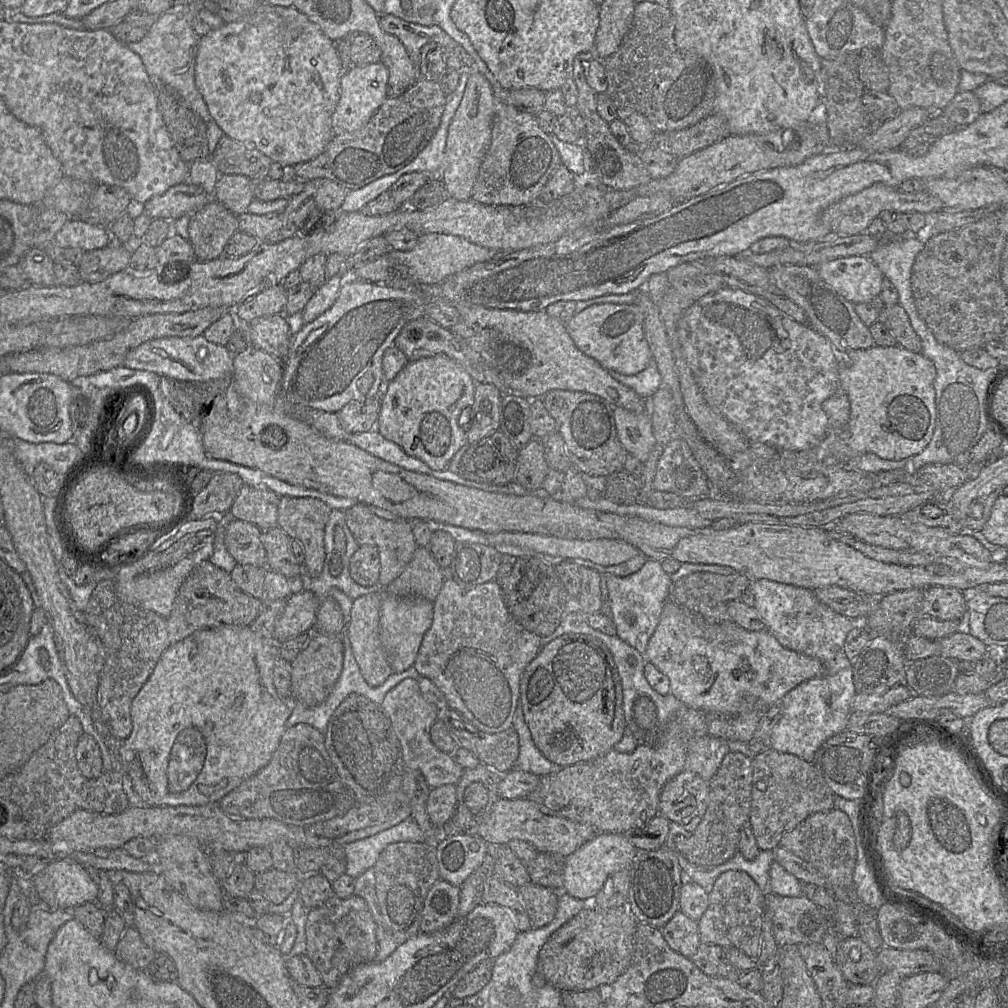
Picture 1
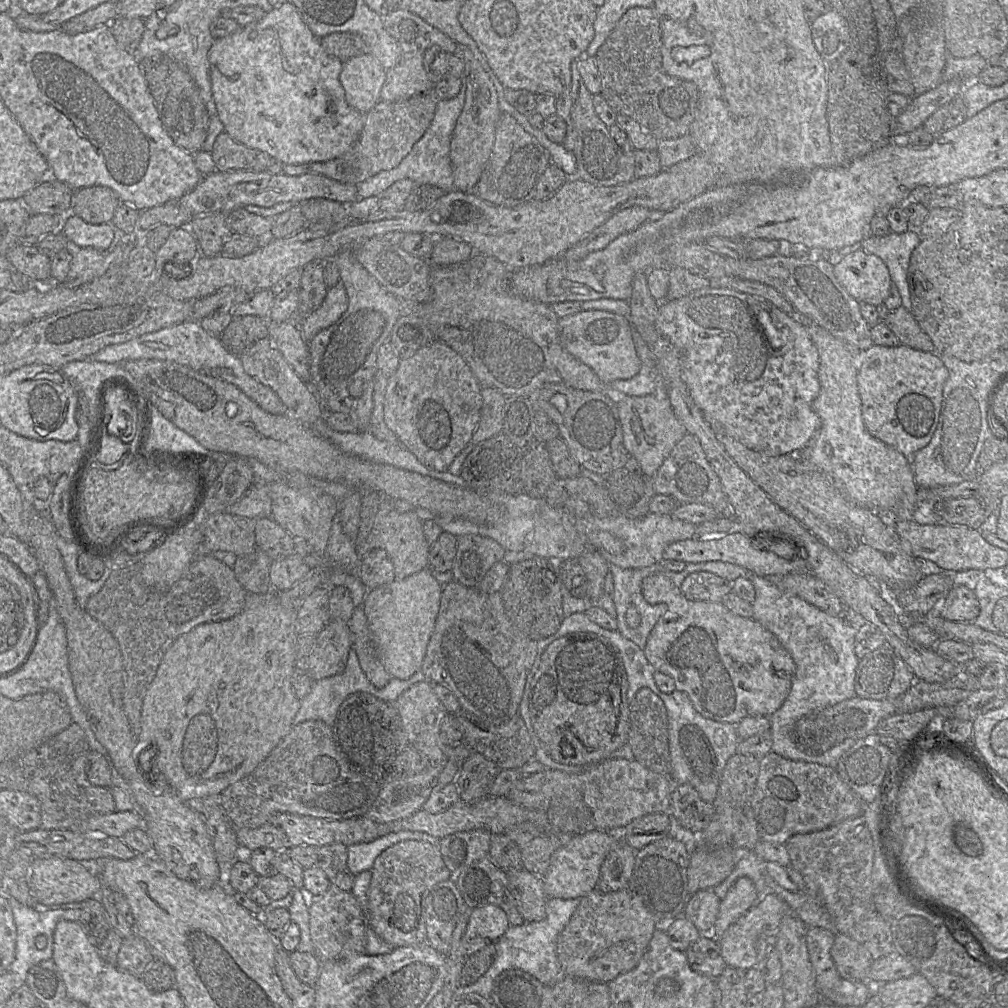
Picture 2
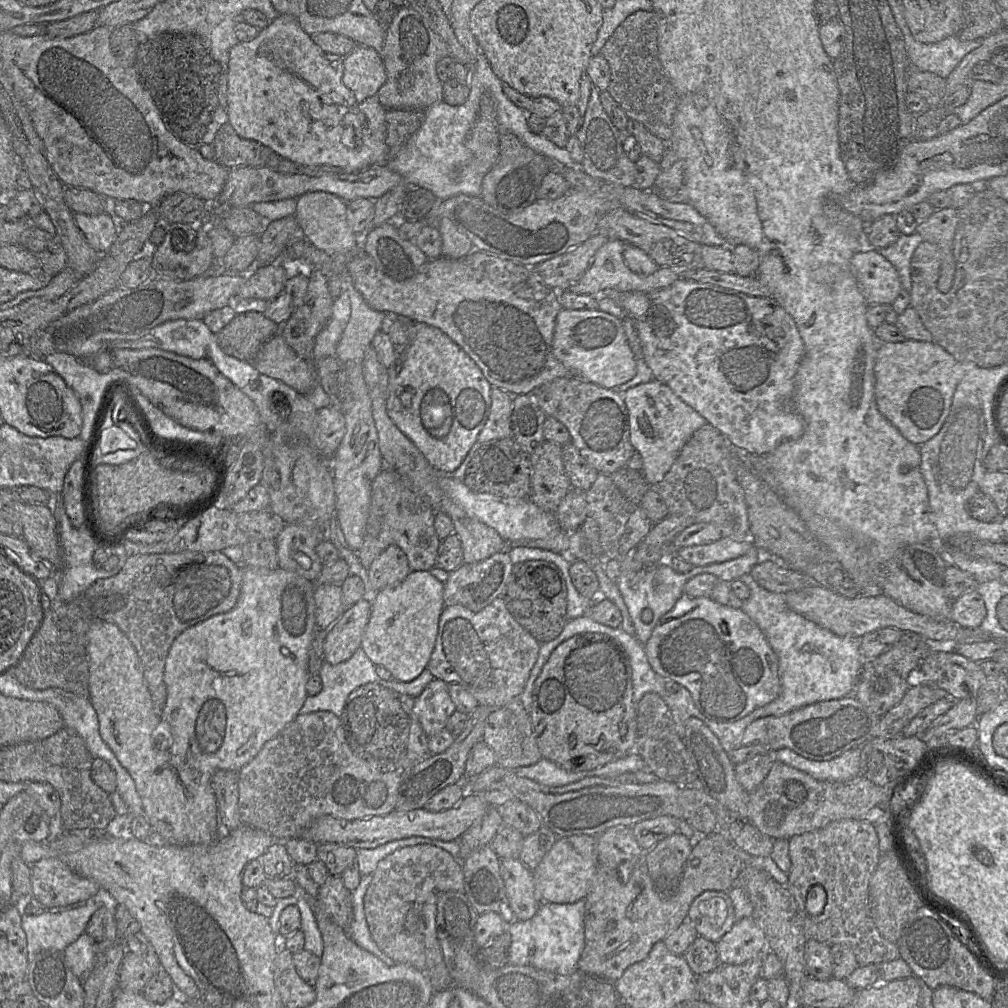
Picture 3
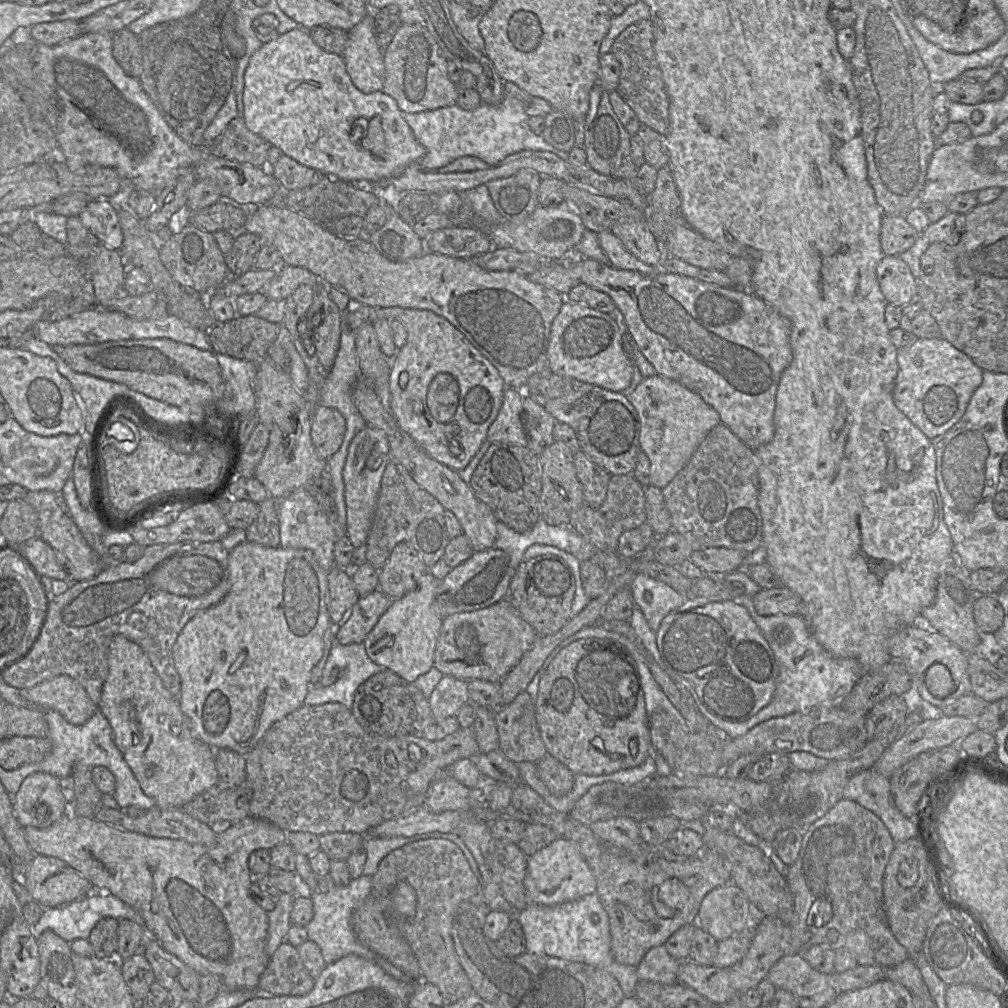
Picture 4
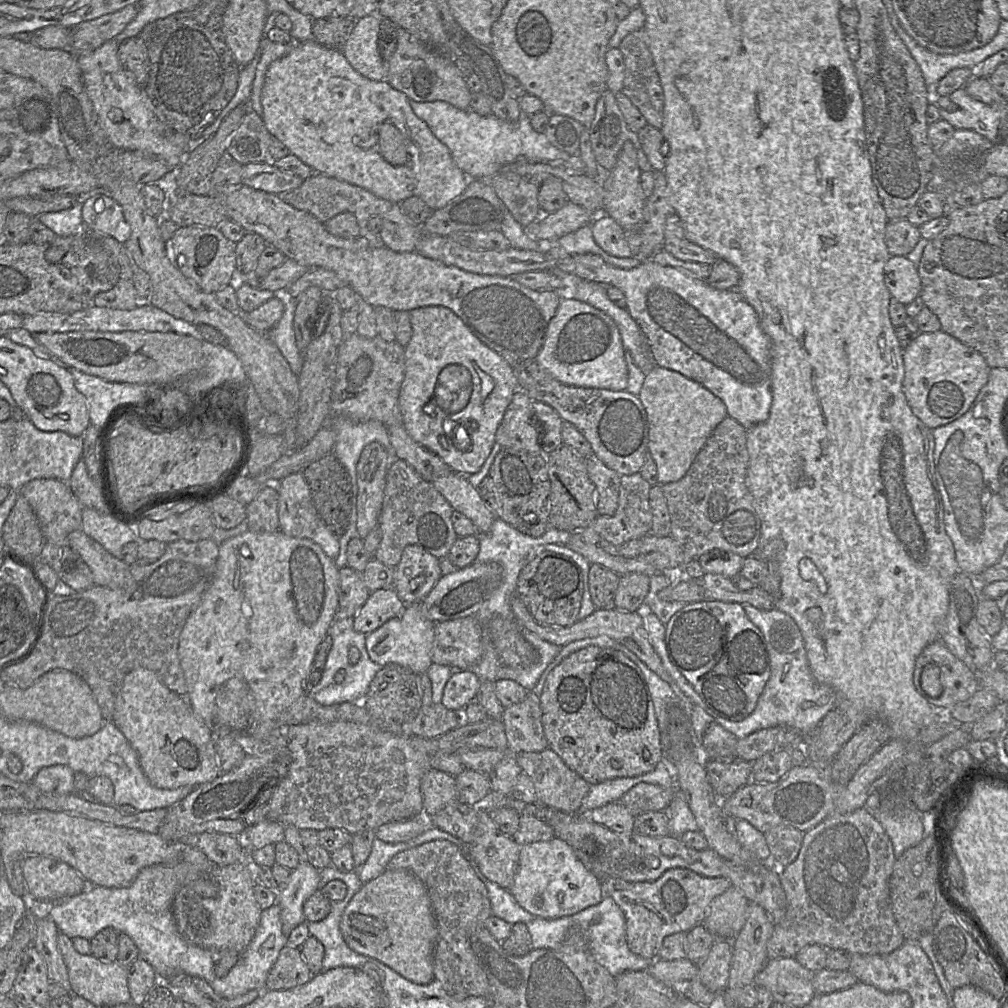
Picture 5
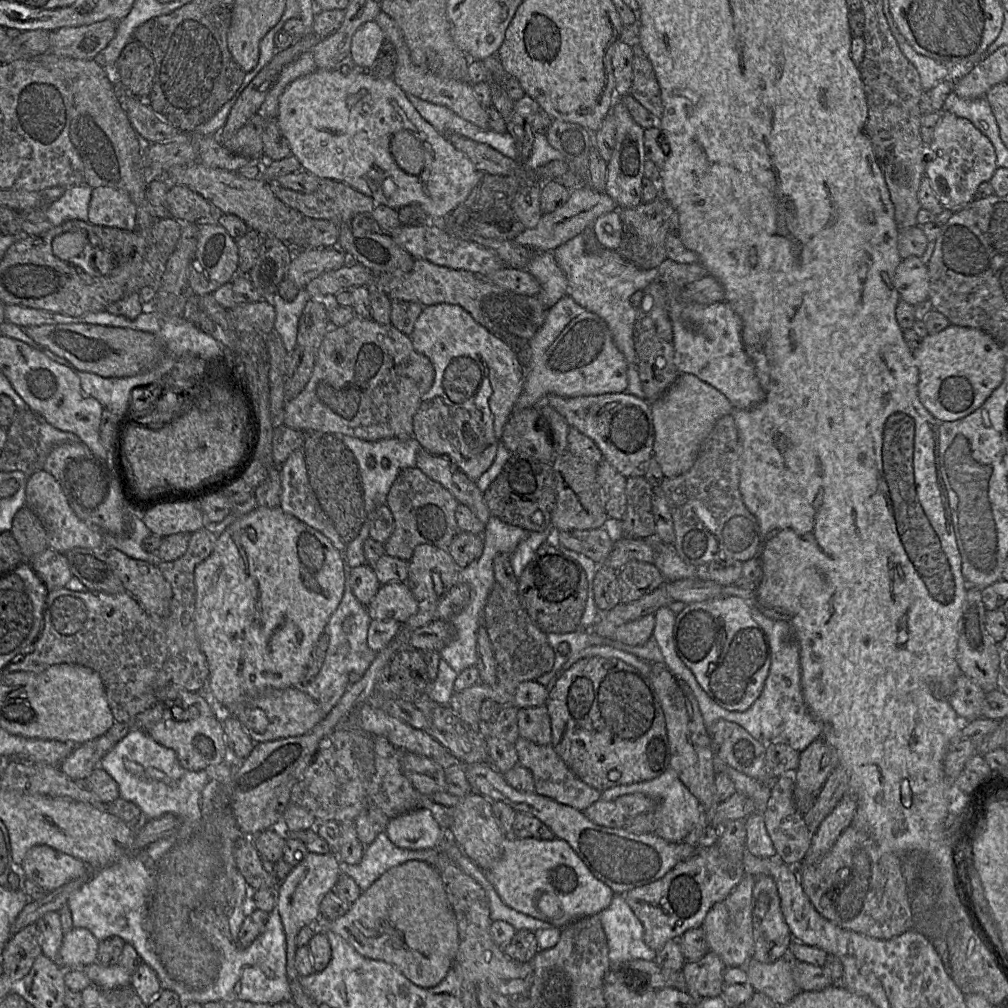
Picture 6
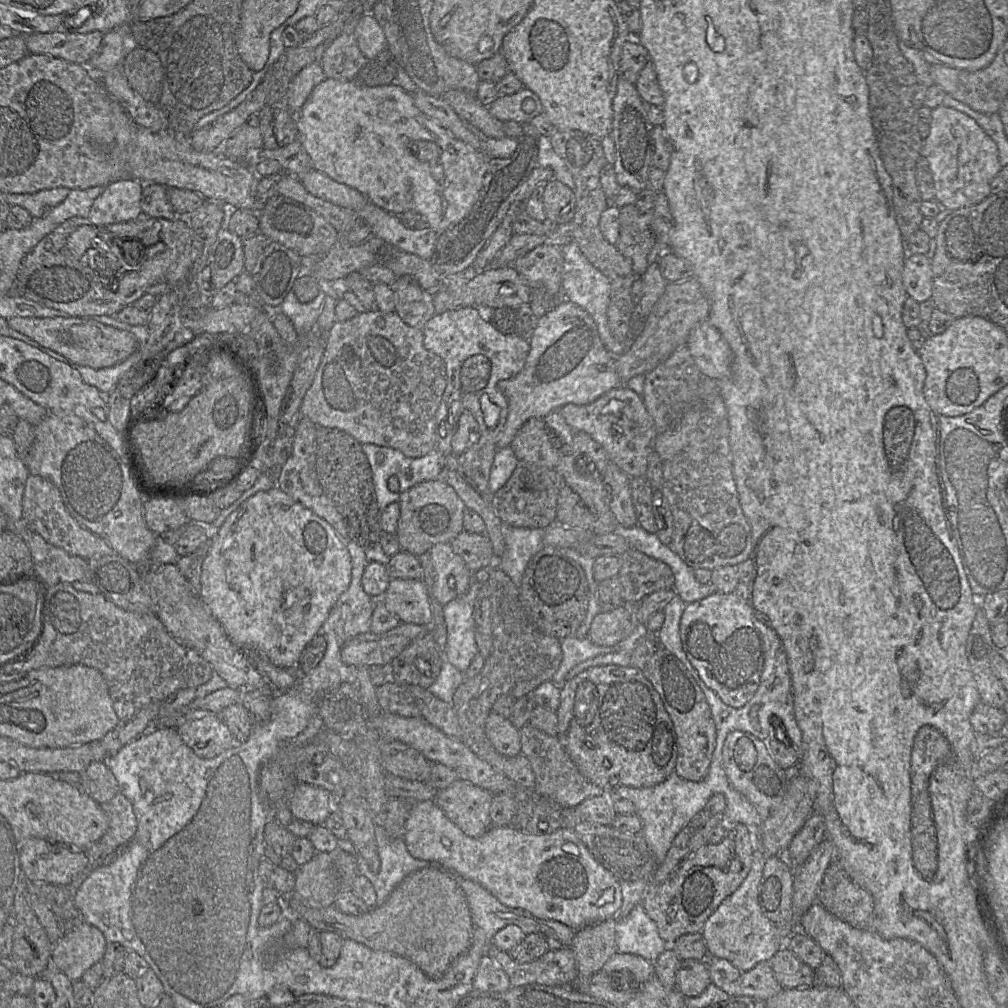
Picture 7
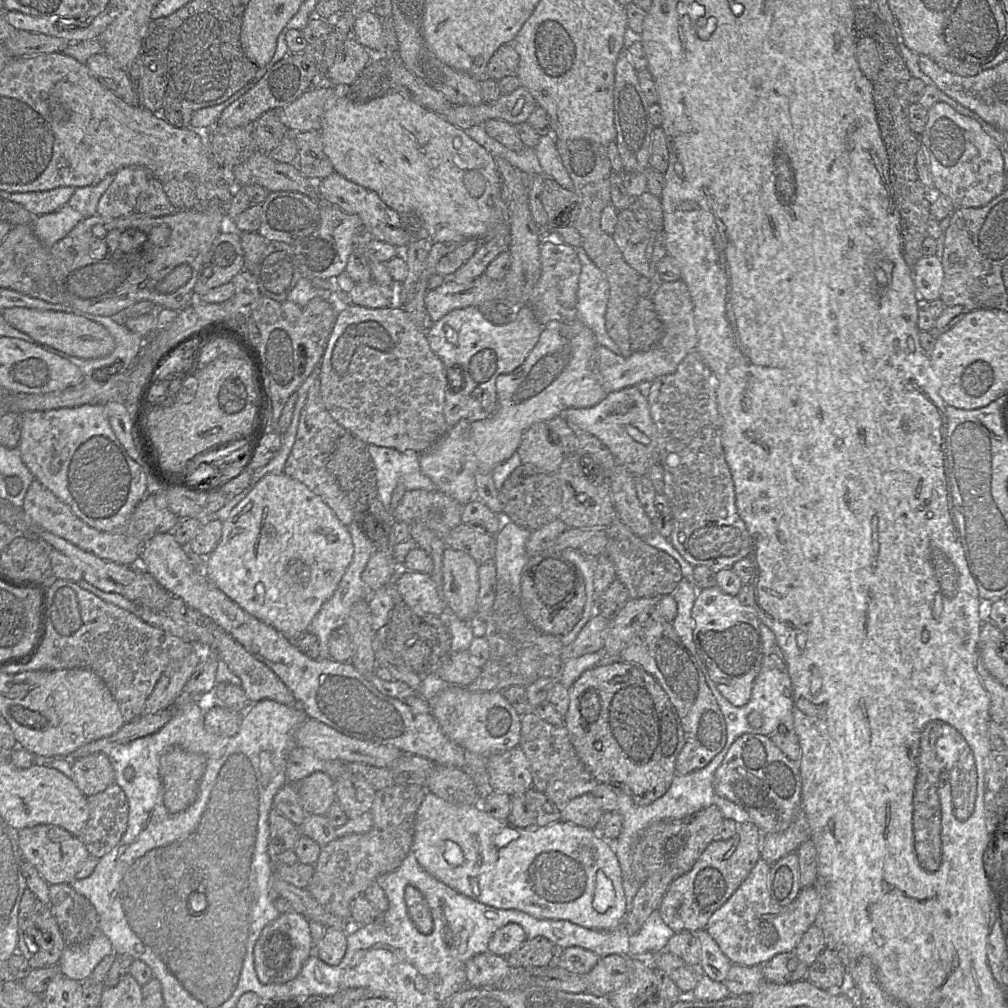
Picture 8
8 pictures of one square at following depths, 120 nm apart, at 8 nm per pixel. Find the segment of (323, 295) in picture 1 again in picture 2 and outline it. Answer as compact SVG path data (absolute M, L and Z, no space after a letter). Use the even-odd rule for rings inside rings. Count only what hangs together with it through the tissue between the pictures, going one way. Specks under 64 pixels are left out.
M339 282L327 289L319 308L299 320L300 334L306 344L321 330L335 323L347 308L347 296Z

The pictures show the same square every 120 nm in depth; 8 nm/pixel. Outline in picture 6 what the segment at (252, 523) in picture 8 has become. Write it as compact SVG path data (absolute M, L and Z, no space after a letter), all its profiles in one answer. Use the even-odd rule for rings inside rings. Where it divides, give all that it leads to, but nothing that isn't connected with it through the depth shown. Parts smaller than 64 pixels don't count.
M256 506L251 512L239 517L217 538L211 554L194 571L196 588L195 630L208 667L207 691L216 706L228 706L238 699L260 694L268 689L285 689L299 684L311 661L312 651L319 637L324 633L330 616L338 607L345 586L343 554L339 552L321 532L308 526L296 517L286 514L281 507Z

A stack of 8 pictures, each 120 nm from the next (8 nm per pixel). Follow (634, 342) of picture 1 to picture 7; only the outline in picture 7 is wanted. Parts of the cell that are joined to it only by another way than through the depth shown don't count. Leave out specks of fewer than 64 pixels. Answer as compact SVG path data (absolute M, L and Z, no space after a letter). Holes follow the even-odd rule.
M561 300L534 320L529 343L530 350L522 370L498 383L508 401L508 416L496 443L497 450L509 447L518 430L530 418L545 418L567 404L590 404L623 385L615 369L616 357L602 343L595 321L569 300Z

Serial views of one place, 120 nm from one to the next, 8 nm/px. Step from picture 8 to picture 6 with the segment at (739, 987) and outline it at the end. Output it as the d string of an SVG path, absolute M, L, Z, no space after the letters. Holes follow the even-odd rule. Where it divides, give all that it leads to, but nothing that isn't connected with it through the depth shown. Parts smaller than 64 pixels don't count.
M789 955L771 963L750 959L745 970L755 992L764 993L778 1007L787 1004L801 992L792 976Z

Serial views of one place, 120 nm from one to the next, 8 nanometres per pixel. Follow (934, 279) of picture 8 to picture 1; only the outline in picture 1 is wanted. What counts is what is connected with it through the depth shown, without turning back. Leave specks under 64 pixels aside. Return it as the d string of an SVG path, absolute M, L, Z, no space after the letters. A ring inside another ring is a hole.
M869 256L838 258L817 269L827 284L854 305L870 303L882 291L884 275Z

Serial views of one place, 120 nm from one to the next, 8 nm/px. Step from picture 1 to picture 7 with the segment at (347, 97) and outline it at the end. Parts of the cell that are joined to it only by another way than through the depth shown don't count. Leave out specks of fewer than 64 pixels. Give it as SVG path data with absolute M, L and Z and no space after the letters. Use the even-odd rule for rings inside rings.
M371 13L359 19L355 27L355 38L360 51L368 60L387 48L384 32Z

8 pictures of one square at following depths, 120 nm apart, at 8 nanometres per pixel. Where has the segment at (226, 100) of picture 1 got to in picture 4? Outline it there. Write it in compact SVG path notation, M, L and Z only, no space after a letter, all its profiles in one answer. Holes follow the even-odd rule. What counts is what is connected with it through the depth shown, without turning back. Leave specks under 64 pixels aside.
M296 28L264 43L251 56L244 82L242 117L247 128L278 147L284 155L327 176L358 187L374 188L373 183L399 176L408 165L418 163L426 154L425 147L416 139L395 99L382 90L362 93L353 84L342 55L322 50L311 38L309 30ZM373 117L381 119L386 141L383 156L373 155L361 145L366 134L367 119Z

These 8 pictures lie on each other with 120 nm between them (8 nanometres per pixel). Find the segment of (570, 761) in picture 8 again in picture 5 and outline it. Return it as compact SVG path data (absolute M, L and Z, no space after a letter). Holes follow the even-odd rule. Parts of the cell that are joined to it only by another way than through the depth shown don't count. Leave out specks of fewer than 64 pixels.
M546 748L541 752L523 752L516 758L522 771L534 784L538 803L568 814L579 811L591 785L571 770L553 750Z

